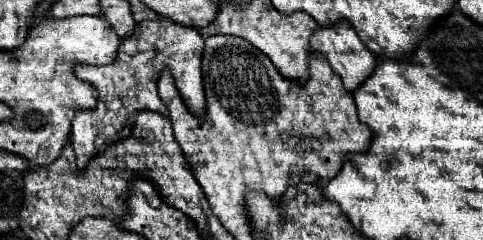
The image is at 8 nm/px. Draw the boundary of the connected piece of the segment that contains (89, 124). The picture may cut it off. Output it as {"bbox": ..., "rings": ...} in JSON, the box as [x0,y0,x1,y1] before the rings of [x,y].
{"bbox":[72,18,206,168],"rings":[[[168,18],[146,20],[136,26],[134,36],[124,38],[118,50],[118,58],[108,66],[76,66],[76,76],[90,82],[98,90],[98,108],[80,110],[72,122],[72,146],[76,154],[76,164],[80,168],[88,166],[90,158],[102,154],[112,142],[128,138],[134,126],[136,114],[142,110],[152,110],[166,116],[164,104],[158,100],[158,78],[162,70],[170,70],[174,84],[186,104],[186,108],[204,118],[206,100],[202,90],[202,50],[204,40],[196,28],[178,26]]]}

